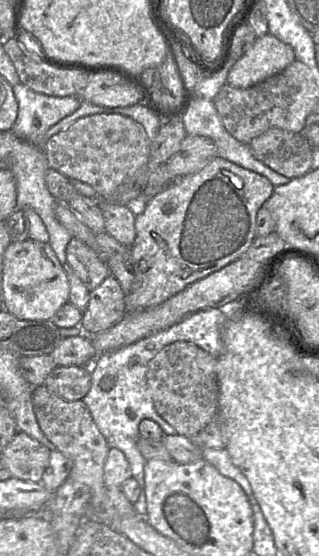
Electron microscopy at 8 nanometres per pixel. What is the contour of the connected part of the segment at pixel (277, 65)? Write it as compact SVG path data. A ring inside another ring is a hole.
M269 32L257 37L251 48L231 67L227 84L248 88L282 72L296 60L291 46Z

